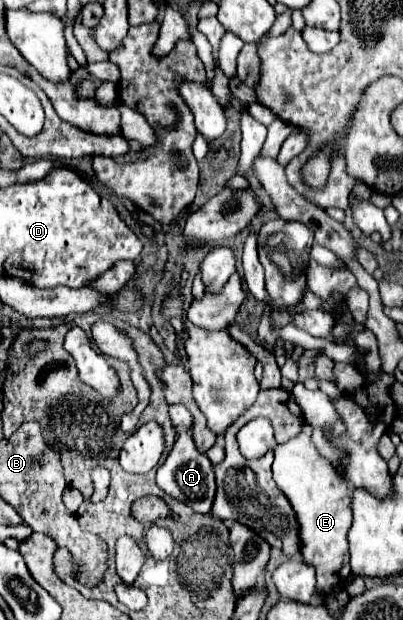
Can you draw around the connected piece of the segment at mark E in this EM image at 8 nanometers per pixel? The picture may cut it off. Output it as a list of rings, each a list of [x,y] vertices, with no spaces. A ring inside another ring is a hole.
[[[305,420],[301,432],[295,438],[275,448],[273,480],[297,512],[303,542],[301,556],[309,566],[317,570],[317,590],[321,594],[327,594],[335,586],[343,584],[341,566],[349,564],[347,532],[353,522],[353,488],[339,476],[337,466],[319,454],[311,440],[311,432],[313,426]]]

